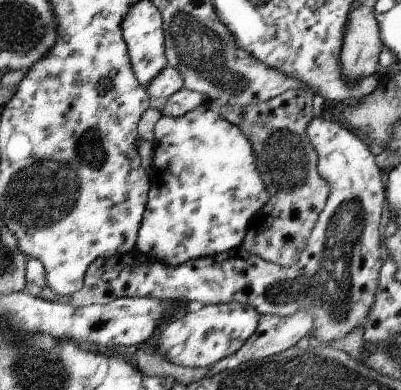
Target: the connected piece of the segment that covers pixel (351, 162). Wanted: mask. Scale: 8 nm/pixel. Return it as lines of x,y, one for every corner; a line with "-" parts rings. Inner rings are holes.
327,114
314,118
306,130
318,154
317,172
330,188
326,205
297,264
282,267
238,246
215,256
167,266
141,253
96,258
87,268
83,286
72,296
60,296
46,284
40,260
27,260
24,292
48,302
70,303
75,308
106,305
121,297
158,298
175,303
200,301
204,305
238,302
250,304
262,315
292,316
306,310
314,316
312,336
319,345
337,345
352,330
366,326
376,292
382,261
380,220
385,185
375,156
364,141

